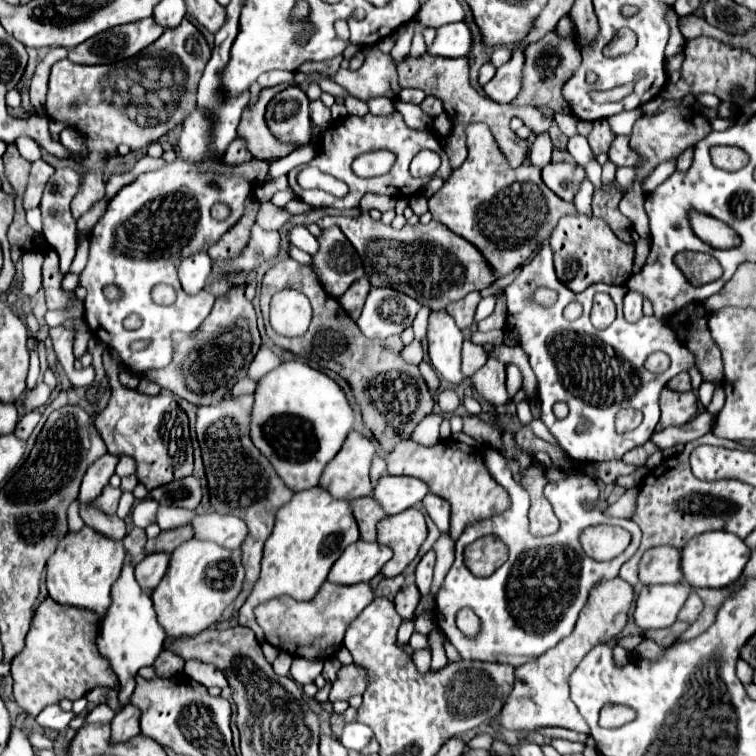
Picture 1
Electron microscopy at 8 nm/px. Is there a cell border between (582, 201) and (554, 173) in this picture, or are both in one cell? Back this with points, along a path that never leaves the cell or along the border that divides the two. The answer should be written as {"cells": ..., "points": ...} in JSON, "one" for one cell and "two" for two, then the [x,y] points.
{"cells":"two","points":[[572,202],[574,200],[575,194],[578,192],[580,183],[586,177]]}

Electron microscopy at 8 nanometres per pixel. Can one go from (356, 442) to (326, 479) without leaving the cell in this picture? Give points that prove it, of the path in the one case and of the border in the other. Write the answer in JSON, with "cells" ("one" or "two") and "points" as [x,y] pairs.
{"cells":"one","points":[[344,462]]}

